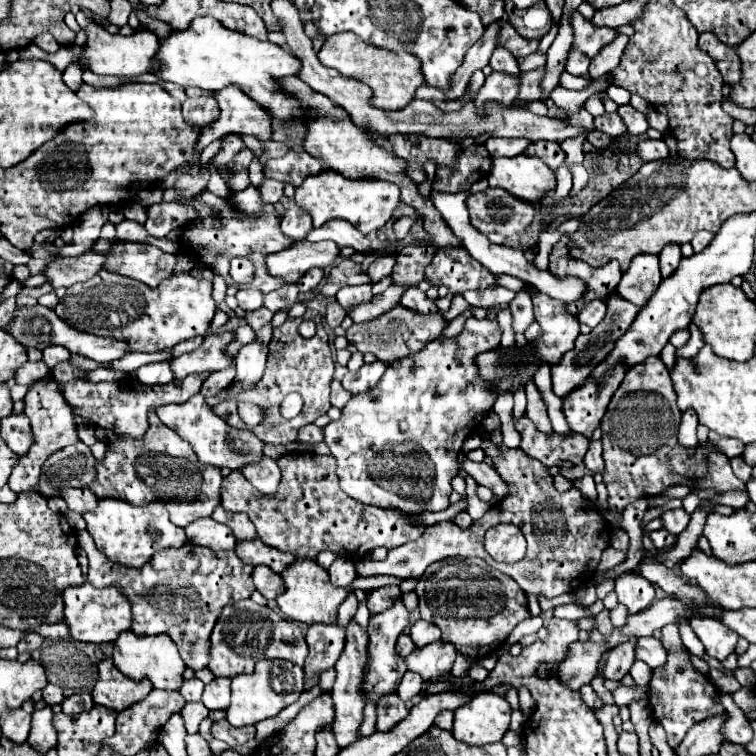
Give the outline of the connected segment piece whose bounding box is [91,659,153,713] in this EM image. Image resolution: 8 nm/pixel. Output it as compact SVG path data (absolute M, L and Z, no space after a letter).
M105 659L99 663L99 679L93 687L93 703L103 705L113 711L123 711L139 701L143 701L151 693L151 685L147 681L141 681L135 685L135 681L127 681L123 673L115 667L111 659Z

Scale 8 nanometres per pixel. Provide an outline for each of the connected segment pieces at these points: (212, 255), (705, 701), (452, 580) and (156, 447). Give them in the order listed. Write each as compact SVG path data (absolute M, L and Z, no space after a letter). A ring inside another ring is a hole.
M203 191L201 195L197 195L195 199L191 201L183 201L183 203L189 203L197 209L199 213L199 219L193 221L191 225L187 225L183 229L183 243L189 245L197 255L199 259L209 265L211 269L219 271L221 277L227 281L227 285L235 285L239 287L239 283L235 283L229 275L229 261L233 257L247 257L253 267L255 267L255 277L251 283L247 283L245 287L251 287L251 289L259 289L263 293L269 293L277 287L283 287L287 285L285 281L275 281L275 277L271 277L263 265L263 259L267 259L269 253L275 253L275 251L283 251L287 247L291 247L291 241L287 241L287 237L283 237L281 229L279 229L279 217L277 215L263 215L259 219L243 219L241 215L235 215L235 217L229 217L229 219L223 219L219 217L217 209L233 209L233 205L229 203L229 199L219 199L207 191ZM205 217L215 217L215 219L205 219Z
M665 625L661 629L661 643L669 651L669 659L663 667L653 671L653 679L649 683L649 703L653 709L655 721L659 721L667 731L667 743L675 747L683 741L689 727L693 727L695 723L703 719L723 715L725 709L719 701L719 691L715 689L715 685L705 675L693 669L689 661L689 653L683 651L677 625Z
M449 557L437 561L435 565L427 567L415 587L421 619L435 623L443 631L443 639L455 643L461 655L477 657L481 649L493 653L509 637L515 625L529 617L525 593L521 589L507 591L503 583L505 577L507 575L489 567L477 557Z
M149 411L149 427L143 439L119 435L115 443L109 443L103 461L95 461L95 469L97 479L87 485L91 493L97 497L115 497L131 505L161 501L171 515L171 523L179 527L187 527L201 517L211 517L221 501L221 471L199 463L191 445L167 429L155 411Z

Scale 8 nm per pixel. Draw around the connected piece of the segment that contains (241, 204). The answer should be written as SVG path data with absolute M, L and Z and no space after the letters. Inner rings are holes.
M252 185L243 191L234 193L233 200L235 207L246 213L257 212L264 206L258 189Z

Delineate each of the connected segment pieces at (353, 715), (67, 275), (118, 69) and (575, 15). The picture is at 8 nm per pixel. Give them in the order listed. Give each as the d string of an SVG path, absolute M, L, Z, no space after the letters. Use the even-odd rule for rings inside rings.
M351 619L347 625L347 637L345 637L345 649L335 665L337 671L337 681L333 685L331 697L335 703L335 723L333 723L333 735L337 739L337 745L343 749L345 745L351 745L357 739L357 729L363 721L363 707L365 707L365 697L361 691L363 685L363 675L365 675L365 653L367 653L367 631L361 629L361 625Z
M85 253L83 257L73 257L73 259L57 259L51 261L49 267L45 269L45 275L49 277L49 283L59 289L59 287L71 287L73 283L87 281L95 277L105 265L105 255L103 253Z
M79 11L77 15L77 23L81 25L81 29L87 31L87 41L83 43L83 51L79 57L79 67L81 69L89 69L97 75L115 75L115 77L135 77L141 73L157 73L159 71L159 61L155 61L157 49L159 49L159 41L157 35L153 35L149 29L141 29L135 31L131 35L111 35L101 23L89 19L83 11Z
M579 11L571 13L569 23L573 27L573 45L567 59L567 71L585 77L589 73L589 61L593 59L593 55L597 55L601 47L613 41L617 31L611 27L591 25L591 21L583 19Z

